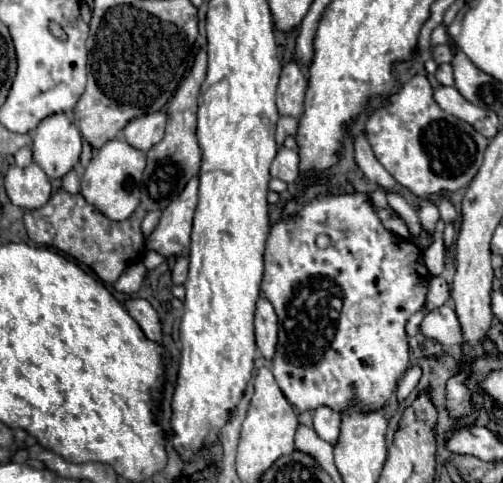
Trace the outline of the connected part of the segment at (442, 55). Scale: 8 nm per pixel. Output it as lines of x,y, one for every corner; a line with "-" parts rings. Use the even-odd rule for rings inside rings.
435,45
433,47
433,59
437,63
449,63
453,59
453,51
449,45

